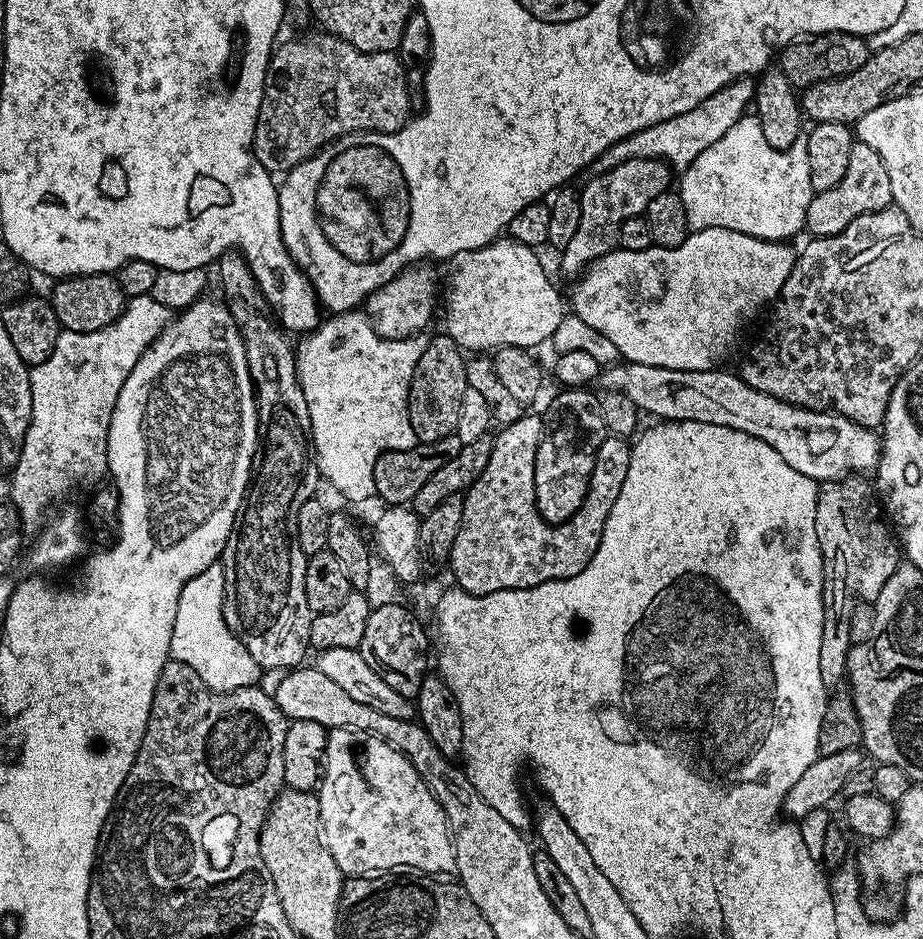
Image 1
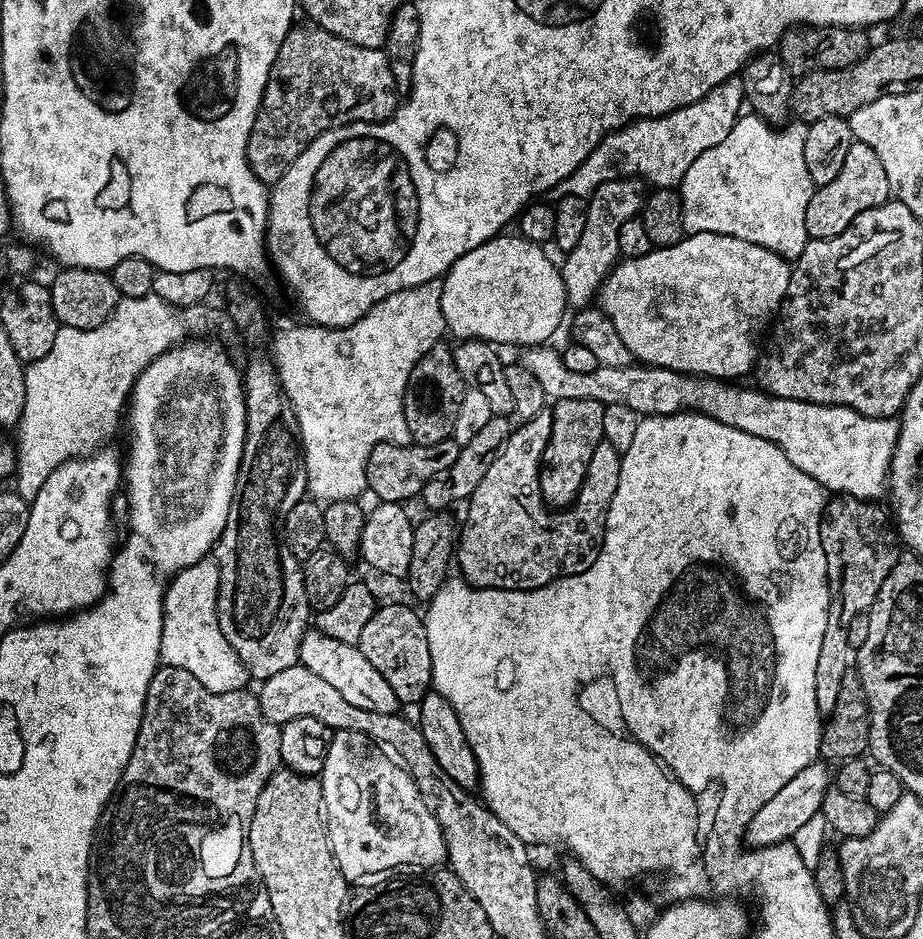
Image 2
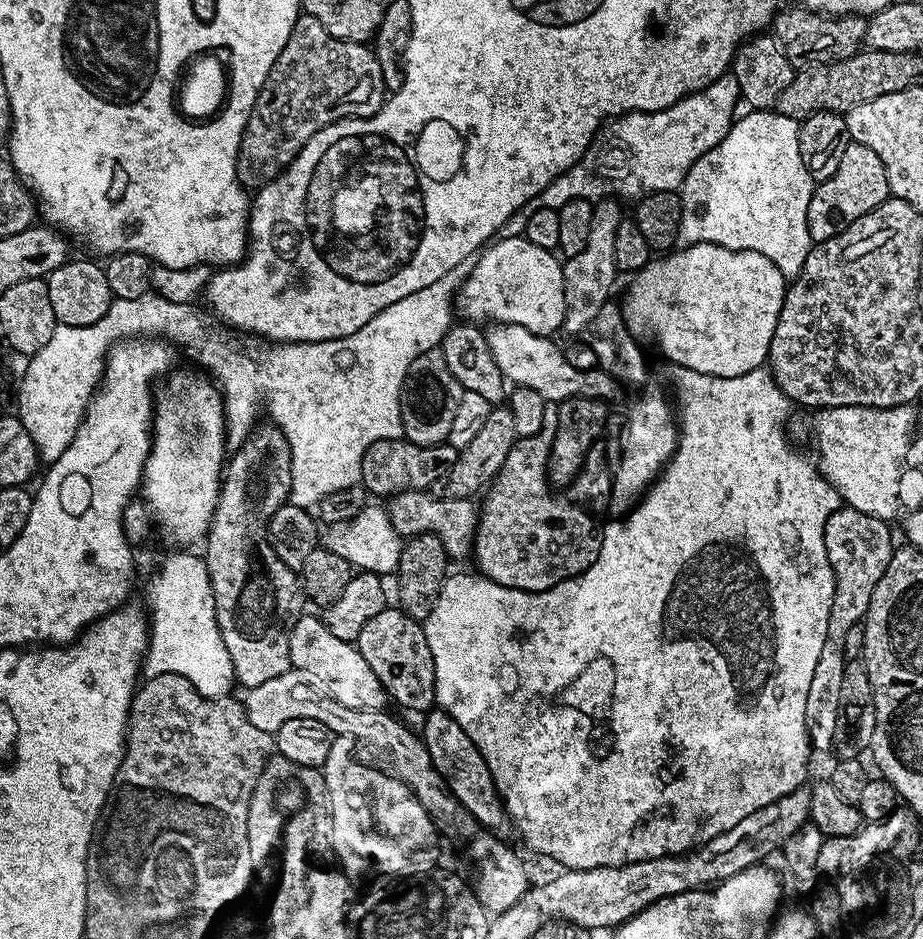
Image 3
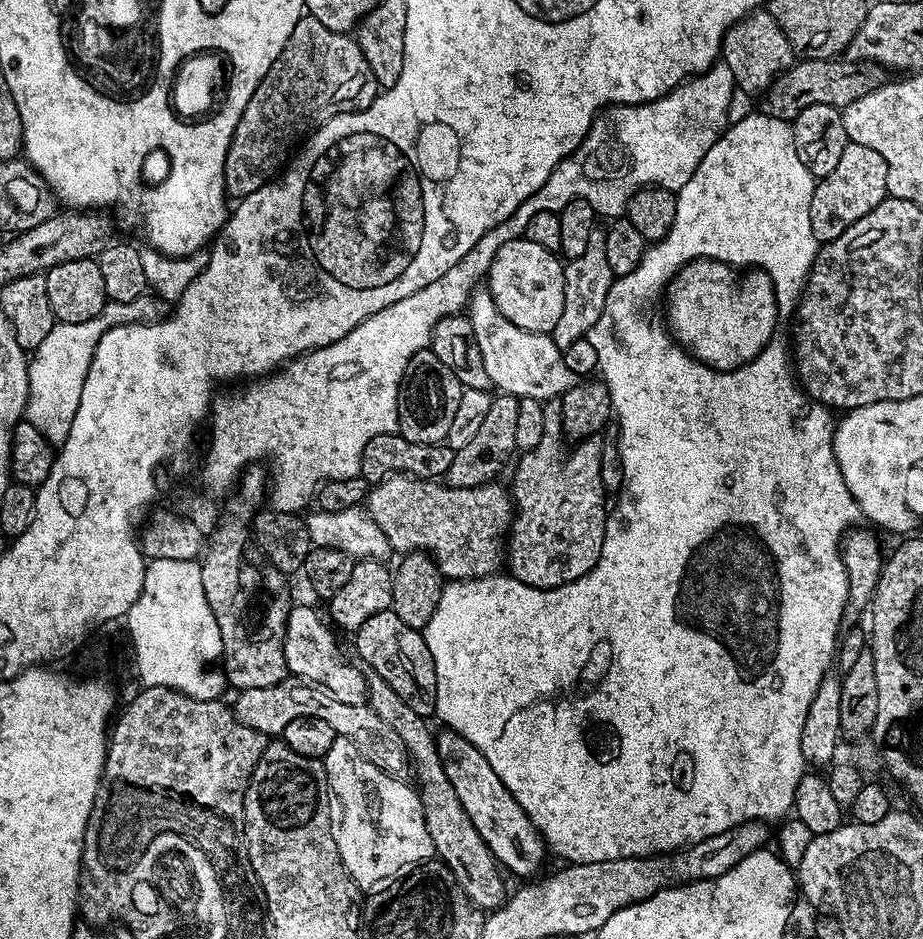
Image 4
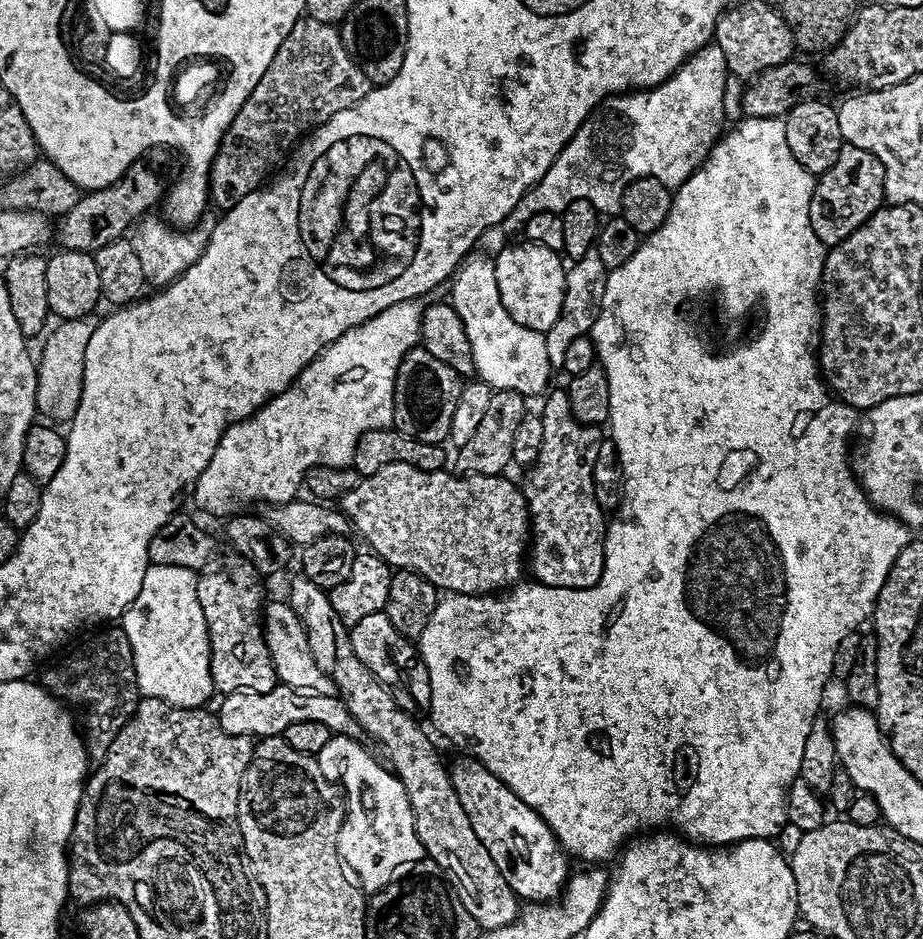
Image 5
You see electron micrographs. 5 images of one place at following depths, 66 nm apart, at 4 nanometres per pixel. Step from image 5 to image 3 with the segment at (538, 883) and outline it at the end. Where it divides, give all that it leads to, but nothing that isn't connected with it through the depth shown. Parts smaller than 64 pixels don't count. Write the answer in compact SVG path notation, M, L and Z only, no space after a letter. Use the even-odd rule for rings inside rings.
M432 710L423 717L424 732L422 739L438 774L448 784L448 788L458 798L458 802L476 820L481 829L487 830L501 838L507 837L510 832L508 811L500 800L498 790L494 786L494 778L474 742L470 742L470 734L450 718L450 714L439 710Z

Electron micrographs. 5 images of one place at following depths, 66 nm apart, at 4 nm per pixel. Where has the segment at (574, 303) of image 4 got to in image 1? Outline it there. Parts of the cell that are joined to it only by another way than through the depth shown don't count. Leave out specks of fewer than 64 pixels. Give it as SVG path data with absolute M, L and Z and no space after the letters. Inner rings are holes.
M634 158L614 166L608 172L600 172L589 182L580 192L580 201L582 202L582 222L578 222L578 230L574 238L559 253L560 268L566 275L576 278L583 273L584 269L596 261L599 256L604 256L608 252L613 252L620 242L620 227L626 218L643 216L647 213L650 202L658 198L658 194L669 191L668 172L670 168L665 161L651 160L650 158Z

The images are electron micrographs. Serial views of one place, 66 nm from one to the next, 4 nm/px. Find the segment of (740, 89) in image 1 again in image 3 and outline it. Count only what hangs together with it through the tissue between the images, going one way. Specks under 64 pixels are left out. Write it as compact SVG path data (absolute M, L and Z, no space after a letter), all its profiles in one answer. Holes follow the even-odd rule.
M725 74L719 76L710 86L706 86L703 92L694 92L690 96L683 96L674 106L670 106L666 110L658 110L657 112L627 112L624 116L617 116L607 121L601 127L600 131L593 136L590 146L584 151L582 158L578 162L574 162L574 166L570 166L570 170L566 170L558 178L554 178L554 182L550 182L550 186L546 186L546 190L542 190L539 196L535 196L532 201L520 207L510 218L506 218L506 222L500 227L499 235L501 237L522 236L526 230L526 222L530 219L530 214L534 214L534 210L538 210L539 208L555 208L559 210L562 206L566 206L566 202L570 202L571 200L590 200L595 202L605 198L621 198L620 196L639 198L649 192L676 192L683 188L684 179L690 174L690 166L694 166L694 162L698 162L698 158L702 158L702 154L706 154L706 150L714 150L714 146L718 146L718 142L722 142L722 138L726 138L726 134L732 129L734 117L737 115L736 104L739 105L740 103L738 78L734 78L730 74Z

